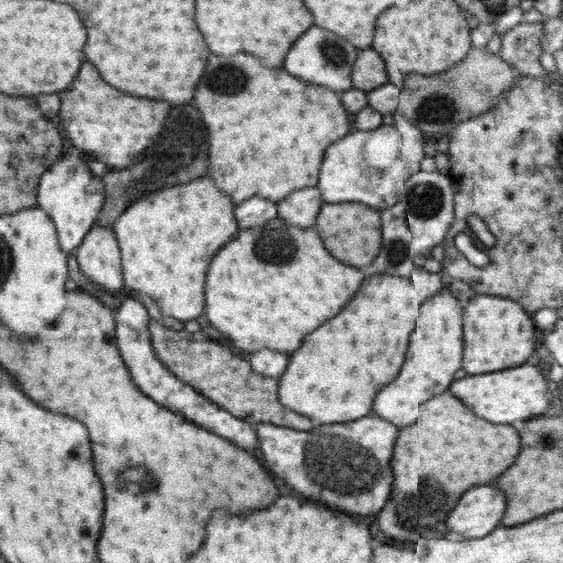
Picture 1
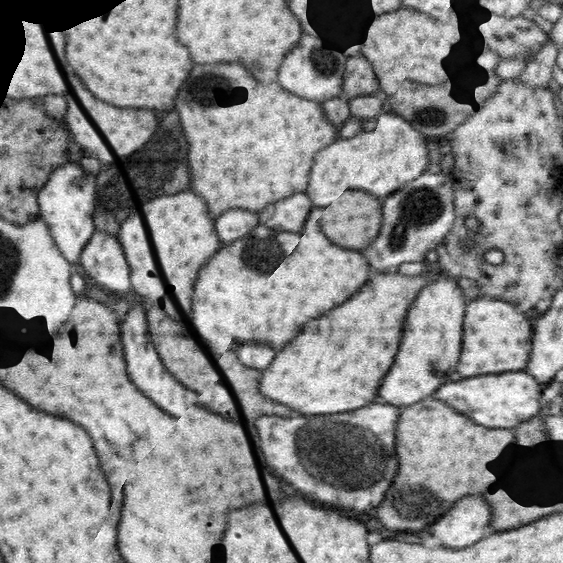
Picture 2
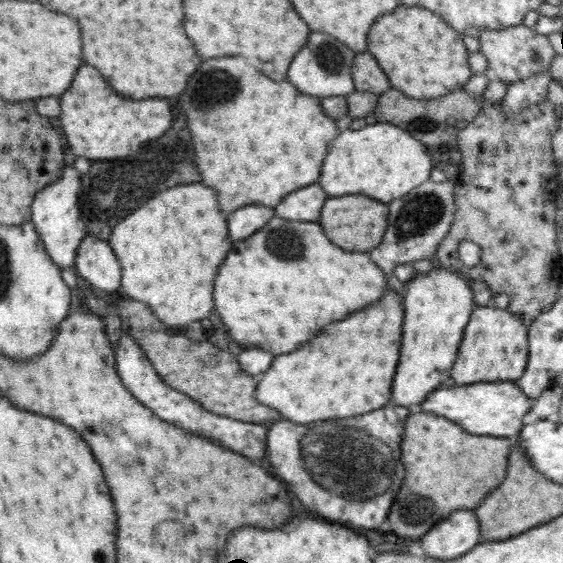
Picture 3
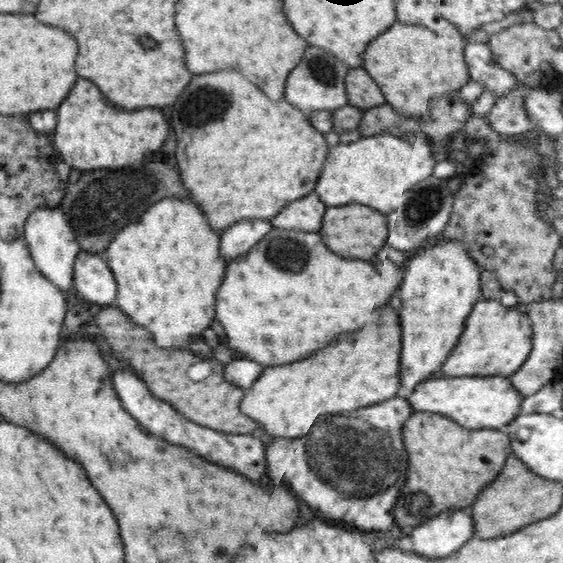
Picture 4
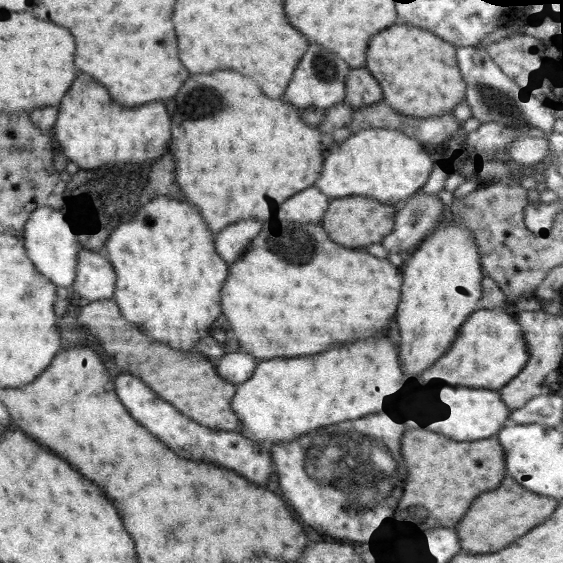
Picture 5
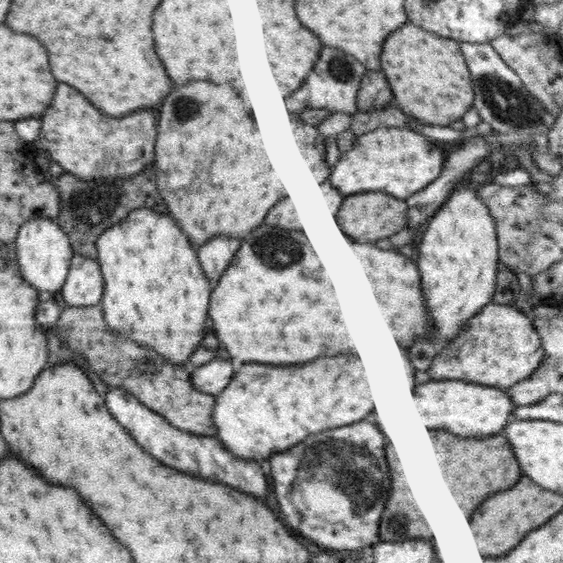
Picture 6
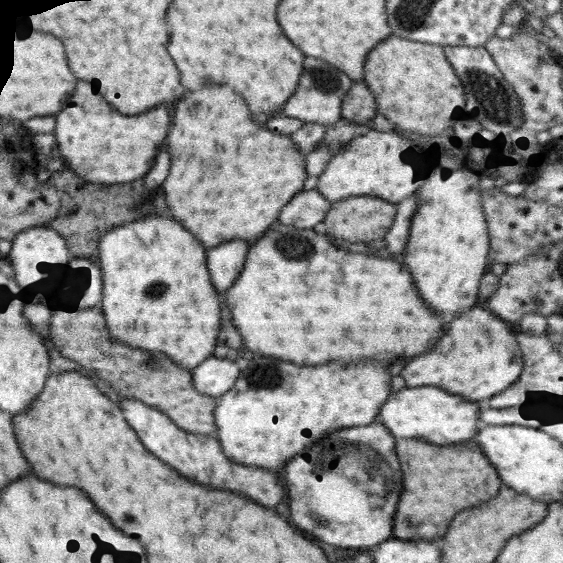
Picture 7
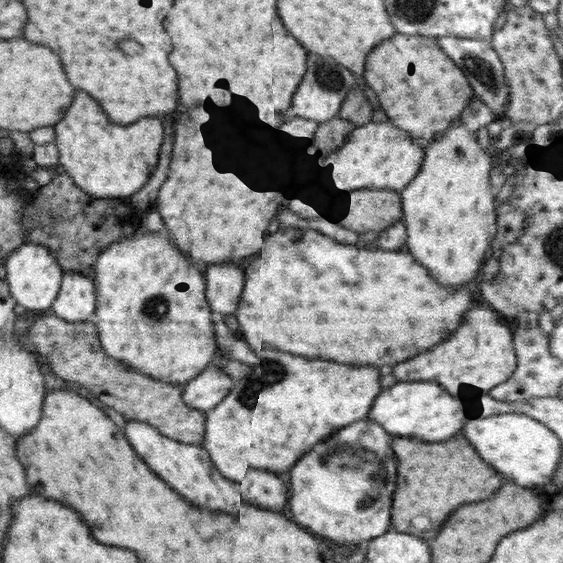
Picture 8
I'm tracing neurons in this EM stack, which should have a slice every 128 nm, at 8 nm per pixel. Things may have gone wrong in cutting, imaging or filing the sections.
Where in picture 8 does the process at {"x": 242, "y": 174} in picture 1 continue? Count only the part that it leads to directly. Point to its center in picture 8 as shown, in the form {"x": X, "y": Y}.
{"x": 223, "y": 197}

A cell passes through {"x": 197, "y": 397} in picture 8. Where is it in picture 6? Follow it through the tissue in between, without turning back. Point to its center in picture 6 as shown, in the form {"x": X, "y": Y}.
{"x": 211, "y": 378}

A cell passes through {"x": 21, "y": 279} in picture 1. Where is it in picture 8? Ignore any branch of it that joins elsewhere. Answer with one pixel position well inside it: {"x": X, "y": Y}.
{"x": 13, "y": 394}

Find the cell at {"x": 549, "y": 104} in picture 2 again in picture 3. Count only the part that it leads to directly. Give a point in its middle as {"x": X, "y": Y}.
{"x": 505, "y": 202}

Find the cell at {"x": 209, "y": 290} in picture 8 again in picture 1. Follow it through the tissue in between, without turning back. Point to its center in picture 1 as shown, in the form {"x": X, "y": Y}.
{"x": 254, "y": 212}

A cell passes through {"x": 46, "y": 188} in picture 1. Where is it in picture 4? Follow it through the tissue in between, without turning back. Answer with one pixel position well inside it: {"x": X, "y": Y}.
{"x": 51, "y": 241}

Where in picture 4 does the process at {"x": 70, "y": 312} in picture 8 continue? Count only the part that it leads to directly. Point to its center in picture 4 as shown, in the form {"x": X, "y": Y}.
{"x": 92, "y": 279}

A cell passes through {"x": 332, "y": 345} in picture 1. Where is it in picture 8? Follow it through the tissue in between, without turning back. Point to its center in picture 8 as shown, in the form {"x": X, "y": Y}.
{"x": 276, "y": 405}

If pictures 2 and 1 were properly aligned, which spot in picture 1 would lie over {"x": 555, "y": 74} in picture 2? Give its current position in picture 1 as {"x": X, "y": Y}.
{"x": 553, "y": 73}

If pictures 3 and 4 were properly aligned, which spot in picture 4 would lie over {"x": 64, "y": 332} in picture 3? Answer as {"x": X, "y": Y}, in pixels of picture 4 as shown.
{"x": 61, "y": 341}

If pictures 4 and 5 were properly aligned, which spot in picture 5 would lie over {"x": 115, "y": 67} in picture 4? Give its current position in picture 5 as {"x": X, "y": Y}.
{"x": 118, "y": 58}

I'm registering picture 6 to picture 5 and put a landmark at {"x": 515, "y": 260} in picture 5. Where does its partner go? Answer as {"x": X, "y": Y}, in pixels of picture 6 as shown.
{"x": 528, "y": 256}

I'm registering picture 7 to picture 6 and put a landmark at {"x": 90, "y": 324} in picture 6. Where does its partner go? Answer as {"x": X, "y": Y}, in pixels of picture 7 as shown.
{"x": 97, "y": 322}

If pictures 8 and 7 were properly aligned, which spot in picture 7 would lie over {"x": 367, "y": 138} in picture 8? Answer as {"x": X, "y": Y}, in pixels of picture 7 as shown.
{"x": 366, "y": 147}

